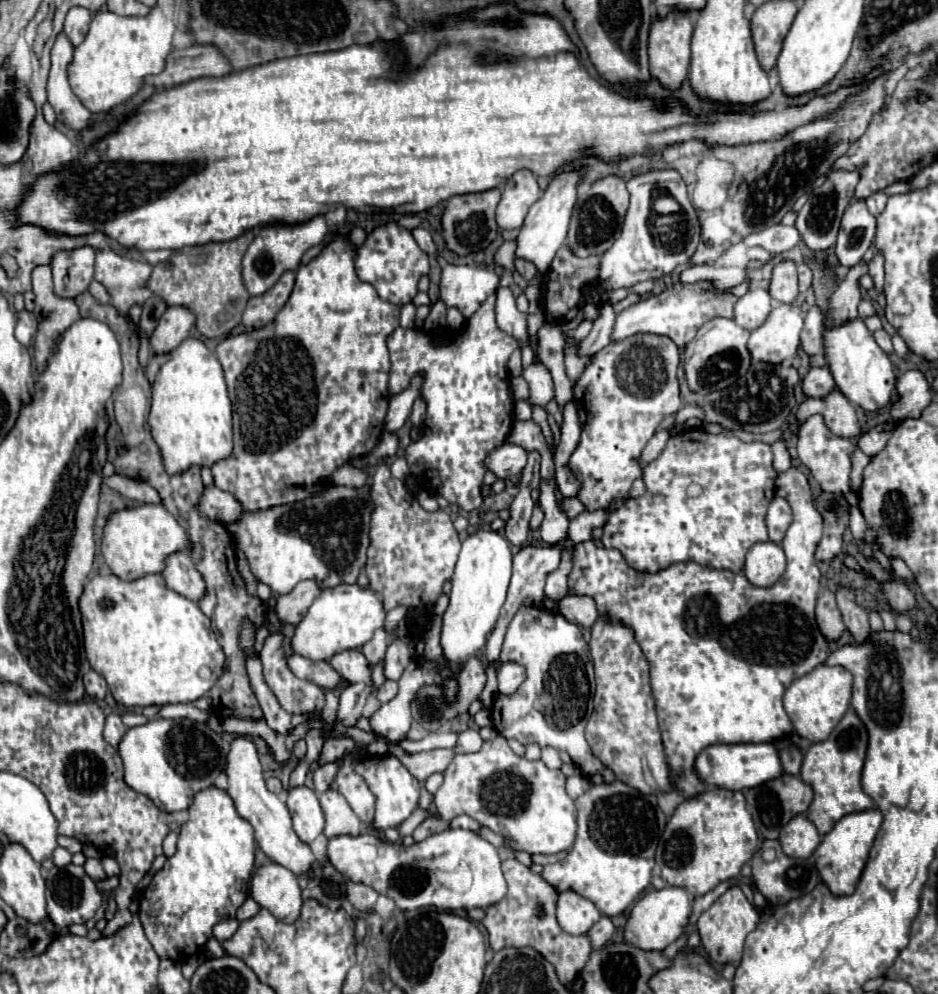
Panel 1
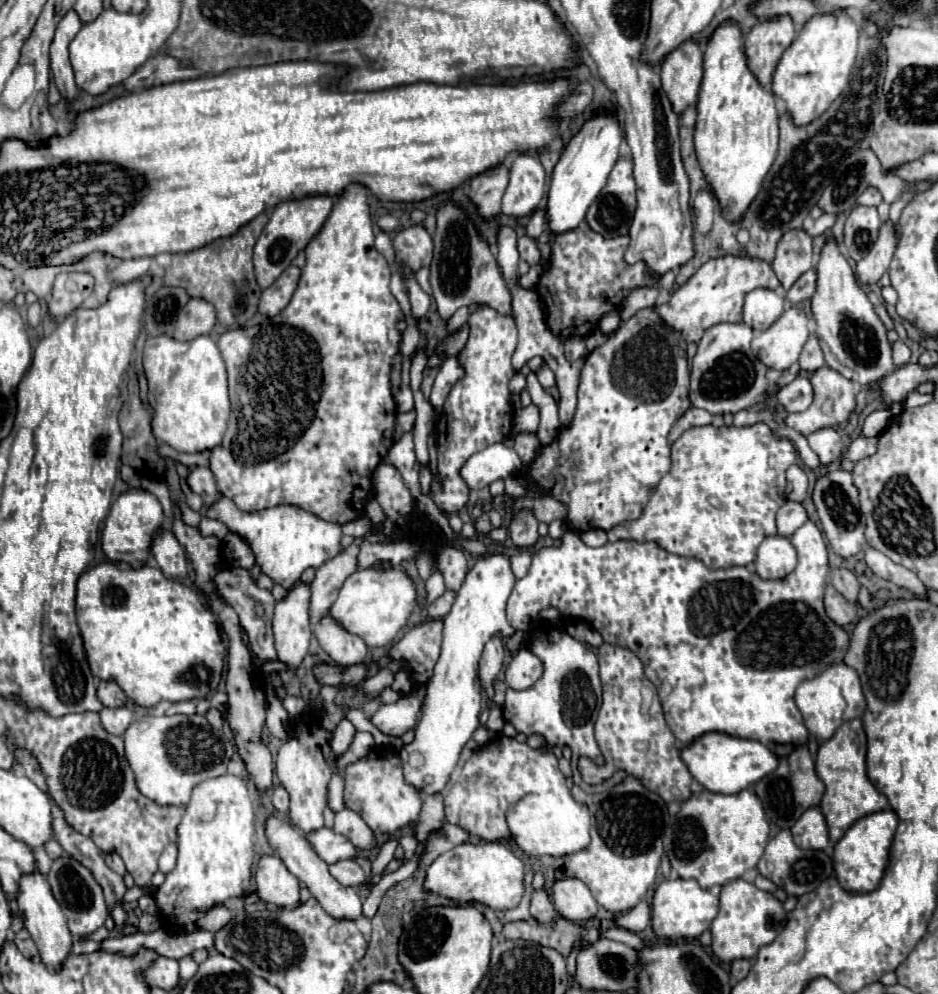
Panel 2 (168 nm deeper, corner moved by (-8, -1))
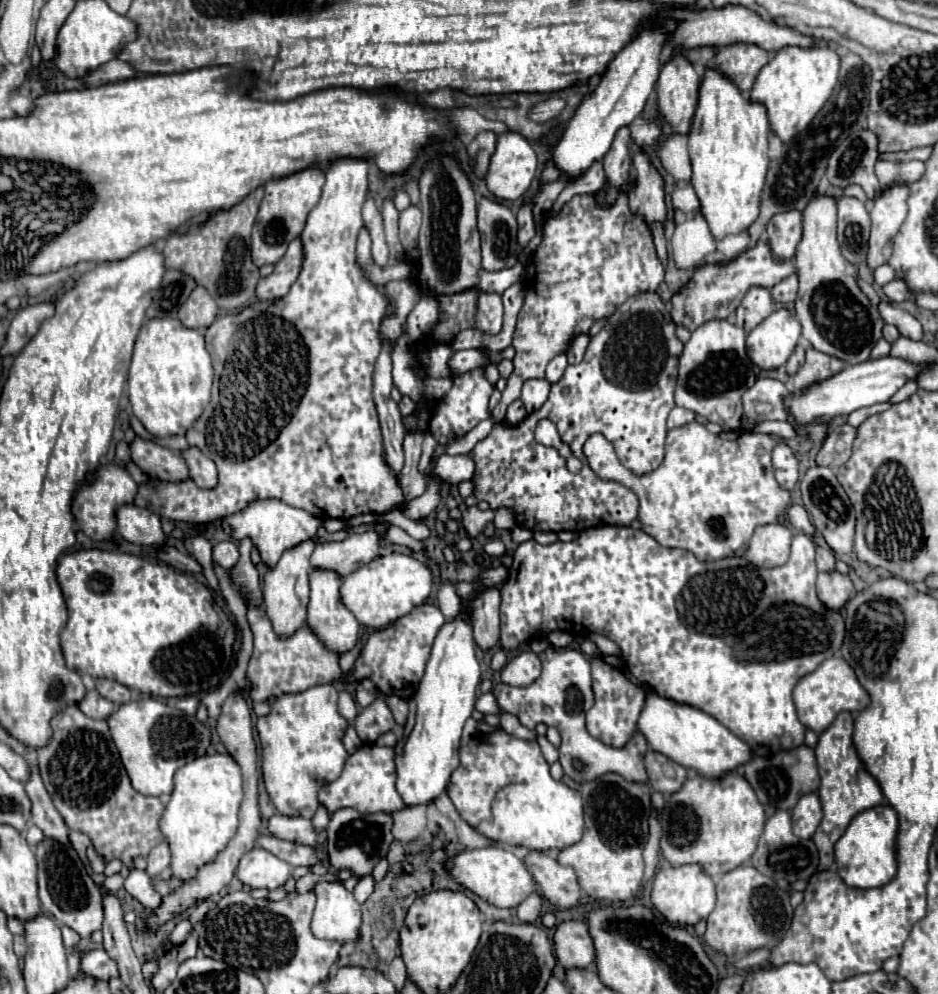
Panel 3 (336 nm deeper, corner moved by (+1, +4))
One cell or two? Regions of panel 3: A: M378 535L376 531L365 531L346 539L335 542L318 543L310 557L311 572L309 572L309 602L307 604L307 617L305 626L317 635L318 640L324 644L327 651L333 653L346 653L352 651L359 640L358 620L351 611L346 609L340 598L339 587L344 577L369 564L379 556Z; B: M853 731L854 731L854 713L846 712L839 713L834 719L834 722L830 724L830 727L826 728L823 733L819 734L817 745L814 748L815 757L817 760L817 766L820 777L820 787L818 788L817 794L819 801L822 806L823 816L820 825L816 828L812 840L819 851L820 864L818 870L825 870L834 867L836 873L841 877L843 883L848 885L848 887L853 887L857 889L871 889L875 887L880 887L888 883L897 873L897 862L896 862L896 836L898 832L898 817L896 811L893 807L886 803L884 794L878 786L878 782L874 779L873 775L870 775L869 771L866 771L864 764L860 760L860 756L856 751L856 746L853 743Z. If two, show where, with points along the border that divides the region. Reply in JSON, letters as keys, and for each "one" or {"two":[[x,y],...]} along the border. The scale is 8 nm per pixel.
{"A":{"two":[[311,569],[329,569],[336,572],[342,578]]},"B":{"two":[[885,803],[883,802],[861,810],[849,821],[843,833],[833,844],[834,866]]}}

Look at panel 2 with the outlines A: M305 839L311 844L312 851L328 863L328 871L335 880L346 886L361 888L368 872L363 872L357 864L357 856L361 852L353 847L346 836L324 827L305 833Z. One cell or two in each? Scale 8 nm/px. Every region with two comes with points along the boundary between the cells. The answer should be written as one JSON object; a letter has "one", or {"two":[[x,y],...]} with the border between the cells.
{"A":{"two":[[356,858],[339,859],[328,864]]}}

